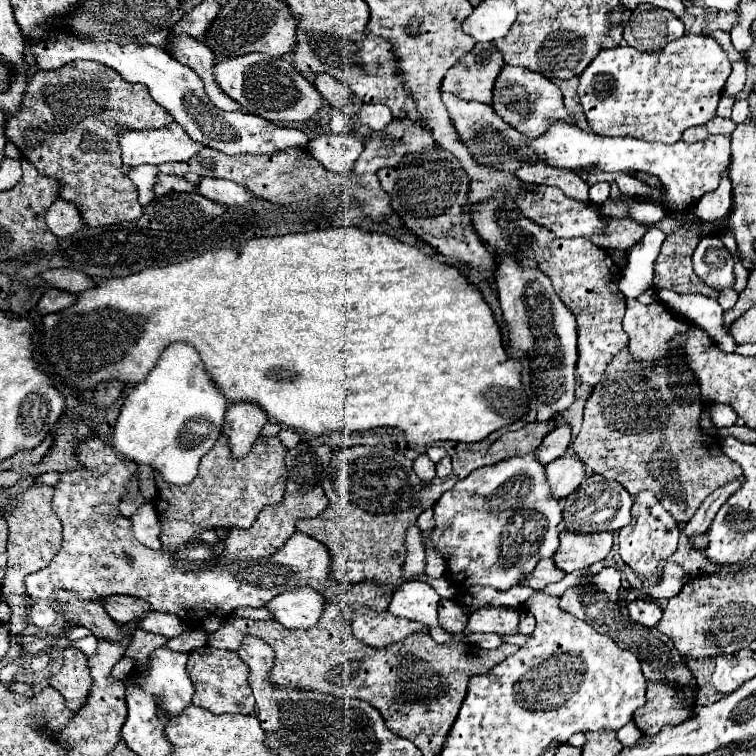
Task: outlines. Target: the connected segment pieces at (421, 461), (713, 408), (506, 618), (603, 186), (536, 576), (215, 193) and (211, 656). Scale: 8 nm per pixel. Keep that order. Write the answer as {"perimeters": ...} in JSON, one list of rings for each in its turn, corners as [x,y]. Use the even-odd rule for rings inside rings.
{"perimeters":[[[[418,453],[418,457],[416,457],[414,463],[412,463],[412,469],[416,471],[416,475],[418,475],[422,481],[430,481],[430,479],[436,475],[436,467],[434,467],[434,463],[428,459],[426,453]]],[[[710,405],[708,415],[712,417],[712,425],[716,427],[730,427],[736,423],[738,415],[734,413],[734,409],[730,405]]],[[[482,607],[468,619],[466,633],[498,633],[516,635],[518,631],[518,611],[512,607]]],[[[596,183],[596,185],[592,185],[588,195],[590,195],[592,203],[602,205],[608,199],[608,195],[610,195],[610,183]]],[[[542,559],[538,561],[536,569],[532,571],[530,577],[524,577],[524,583],[530,585],[532,589],[544,589],[548,583],[558,583],[564,579],[564,571],[560,571],[552,559]]],[[[202,179],[198,183],[200,195],[222,203],[222,205],[234,205],[234,207],[244,207],[254,199],[254,195],[244,189],[242,185],[236,185],[228,179]]],[[[210,645],[198,647],[188,653],[186,671],[194,683],[194,697],[192,705],[208,709],[210,713],[224,715],[224,713],[236,713],[236,715],[250,715],[254,713],[254,697],[252,689],[248,685],[248,665],[238,657],[236,651],[226,649],[214,649]]]]}

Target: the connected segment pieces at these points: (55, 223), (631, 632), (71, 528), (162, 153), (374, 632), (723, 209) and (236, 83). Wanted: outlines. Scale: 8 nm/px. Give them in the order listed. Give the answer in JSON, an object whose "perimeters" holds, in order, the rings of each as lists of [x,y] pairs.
{"perimeters":[[[[58,199],[46,213],[46,223],[48,223],[48,229],[58,235],[58,237],[66,237],[66,235],[72,235],[80,229],[84,229],[84,221],[76,209],[74,203],[68,203],[64,199]]],[[[604,567],[592,581],[582,581],[582,583],[570,587],[560,597],[560,607],[568,613],[574,613],[582,621],[594,625],[600,633],[604,633],[612,641],[616,641],[616,645],[636,653],[648,681],[656,681],[656,683],[694,681],[694,673],[686,665],[686,659],[676,651],[676,647],[672,645],[672,641],[668,637],[664,637],[656,627],[642,627],[628,619],[626,605],[618,603],[620,601],[618,589],[620,589],[620,571],[612,569],[612,567]]],[[[86,437],[76,445],[76,459],[80,463],[74,471],[62,471],[60,481],[54,487],[52,497],[52,509],[58,515],[58,519],[64,525],[62,533],[62,549],[52,559],[52,563],[26,577],[24,585],[30,597],[34,597],[34,603],[28,609],[28,623],[34,623],[38,627],[52,625],[58,617],[58,611],[52,605],[56,591],[66,591],[72,597],[78,599],[108,599],[112,595],[130,595],[140,597],[152,605],[156,611],[174,613],[180,619],[186,621],[186,625],[198,625],[208,615],[230,615],[238,607],[262,607],[272,597],[286,593],[294,587],[312,587],[320,593],[328,589],[328,581],[332,581],[332,557],[330,551],[324,549],[324,545],[304,533],[294,533],[284,547],[280,547],[272,557],[260,559],[260,561],[220,561],[218,555],[212,553],[208,545],[198,543],[181,547],[179,551],[152,551],[144,547],[140,541],[136,541],[132,533],[132,521],[124,517],[118,511],[118,505],[122,497],[128,493],[130,479],[138,479],[138,465],[120,459],[112,447],[108,447],[98,437]]],[[[178,123],[150,131],[120,131],[124,165],[162,165],[168,161],[188,161],[204,145],[192,141]]],[[[358,609],[352,617],[352,631],[358,641],[362,641],[370,647],[384,647],[384,645],[400,641],[416,631],[428,633],[428,625],[400,619],[400,617],[392,615],[390,611],[376,613],[370,609]]],[[[728,169],[722,173],[720,177],[720,185],[718,189],[710,191],[708,195],[704,195],[698,203],[696,203],[696,215],[704,221],[716,221],[726,217],[728,209],[730,209],[730,201],[732,201],[732,183],[728,177]]],[[[262,53],[218,61],[214,65],[214,79],[230,99],[238,101],[244,107],[244,111],[250,111],[268,121],[306,123],[322,107],[322,97],[316,87],[306,81],[288,61],[274,59]]]]}

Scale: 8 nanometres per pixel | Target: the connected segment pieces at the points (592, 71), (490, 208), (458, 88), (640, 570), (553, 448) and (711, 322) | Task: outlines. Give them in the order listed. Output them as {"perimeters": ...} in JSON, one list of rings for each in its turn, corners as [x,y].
{"perimeters":[[[[684,35],[670,41],[658,53],[642,53],[628,45],[604,49],[596,61],[584,69],[578,83],[578,99],[584,109],[586,121],[596,135],[630,135],[644,141],[676,143],[682,131],[694,125],[706,125],[716,115],[722,87],[730,75],[730,61],[724,57],[720,45],[708,35]]],[[[498,191],[488,203],[474,205],[472,223],[474,223],[476,233],[484,241],[484,245],[488,245],[492,251],[500,249],[500,251],[508,253],[510,257],[514,257],[516,261],[536,261],[538,269],[544,275],[550,277],[558,297],[576,315],[576,323],[578,323],[578,367],[576,367],[576,375],[584,385],[590,385],[590,387],[598,385],[602,375],[604,375],[604,369],[608,367],[608,363],[628,345],[628,337],[622,331],[622,317],[624,317],[624,309],[626,309],[626,297],[618,289],[622,269],[618,269],[618,265],[612,261],[610,253],[596,247],[596,245],[592,245],[584,237],[576,237],[576,239],[552,237],[548,229],[536,225],[534,221],[528,221],[526,217],[520,217],[520,213],[516,213],[514,201],[512,199],[504,201],[504,191]]],[[[476,43],[472,53],[446,73],[440,93],[452,93],[464,101],[492,103],[492,85],[502,67],[504,61],[492,43]]],[[[644,491],[634,499],[630,525],[620,529],[620,557],[640,579],[648,579],[656,575],[660,561],[666,561],[676,551],[678,537],[678,523],[666,513],[666,509],[660,505],[660,501],[656,501],[652,493]]],[[[558,425],[554,431],[550,431],[542,443],[538,445],[538,449],[534,451],[536,459],[542,463],[542,465],[548,465],[552,463],[554,459],[562,457],[566,447],[568,447],[568,441],[570,441],[570,427],[568,425]]],[[[668,289],[658,290],[656,297],[674,315],[700,327],[720,349],[726,353],[734,351],[736,343],[730,331],[724,327],[724,311],[716,299],[708,299],[700,294],[681,295]]]]}

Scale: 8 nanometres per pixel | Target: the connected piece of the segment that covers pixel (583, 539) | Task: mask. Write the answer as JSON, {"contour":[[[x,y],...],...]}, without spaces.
{"contour":[[[560,533],[560,547],[554,553],[554,561],[564,571],[584,569],[608,557],[612,549],[612,533]]]}

